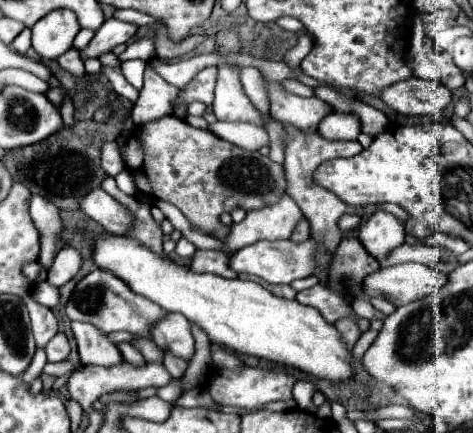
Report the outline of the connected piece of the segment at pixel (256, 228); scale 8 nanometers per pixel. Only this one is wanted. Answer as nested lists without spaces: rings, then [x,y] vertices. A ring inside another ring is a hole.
[[[284,195],[276,205],[250,211],[242,223],[232,223],[228,235],[222,239],[224,249],[220,251],[232,255],[260,239],[288,239],[302,217],[292,197]]]

